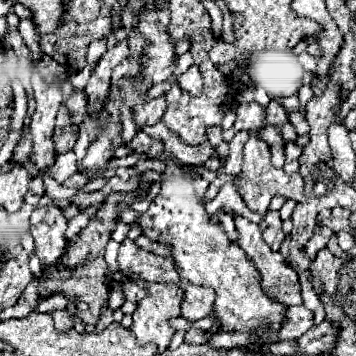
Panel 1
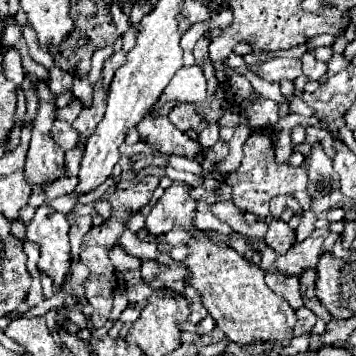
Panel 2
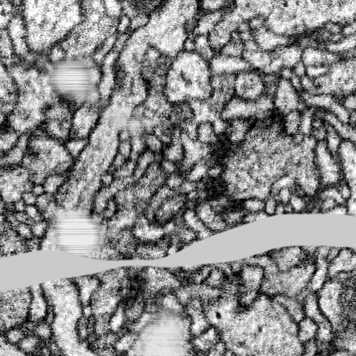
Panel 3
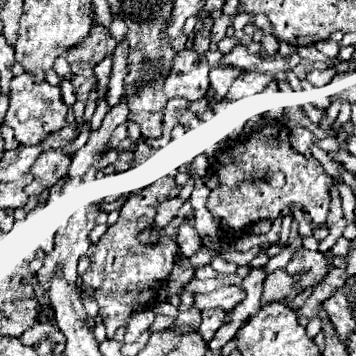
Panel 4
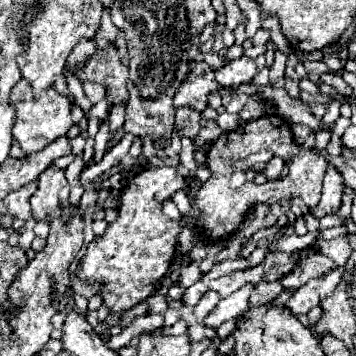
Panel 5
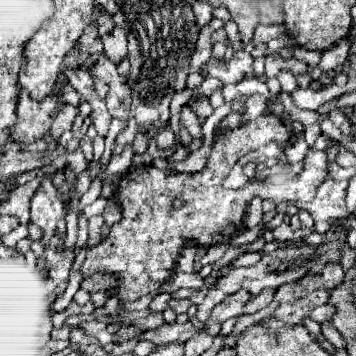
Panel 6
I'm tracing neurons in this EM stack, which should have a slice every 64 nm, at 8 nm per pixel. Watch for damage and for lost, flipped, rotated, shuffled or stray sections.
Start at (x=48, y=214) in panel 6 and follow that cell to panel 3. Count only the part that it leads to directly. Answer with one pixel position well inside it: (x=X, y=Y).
(x=46, y=157)

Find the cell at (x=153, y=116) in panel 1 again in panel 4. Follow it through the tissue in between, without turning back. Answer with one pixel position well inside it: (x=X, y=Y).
(x=189, y=77)

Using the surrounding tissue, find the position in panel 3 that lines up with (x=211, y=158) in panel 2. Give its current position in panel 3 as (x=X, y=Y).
(x=211, y=154)

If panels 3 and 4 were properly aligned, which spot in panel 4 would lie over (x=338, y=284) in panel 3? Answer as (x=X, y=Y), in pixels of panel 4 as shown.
(x=343, y=282)

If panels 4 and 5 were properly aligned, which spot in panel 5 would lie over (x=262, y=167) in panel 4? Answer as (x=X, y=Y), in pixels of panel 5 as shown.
(x=258, y=159)

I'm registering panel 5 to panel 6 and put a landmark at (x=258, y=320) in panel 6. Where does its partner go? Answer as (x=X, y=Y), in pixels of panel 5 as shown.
(x=258, y=320)

